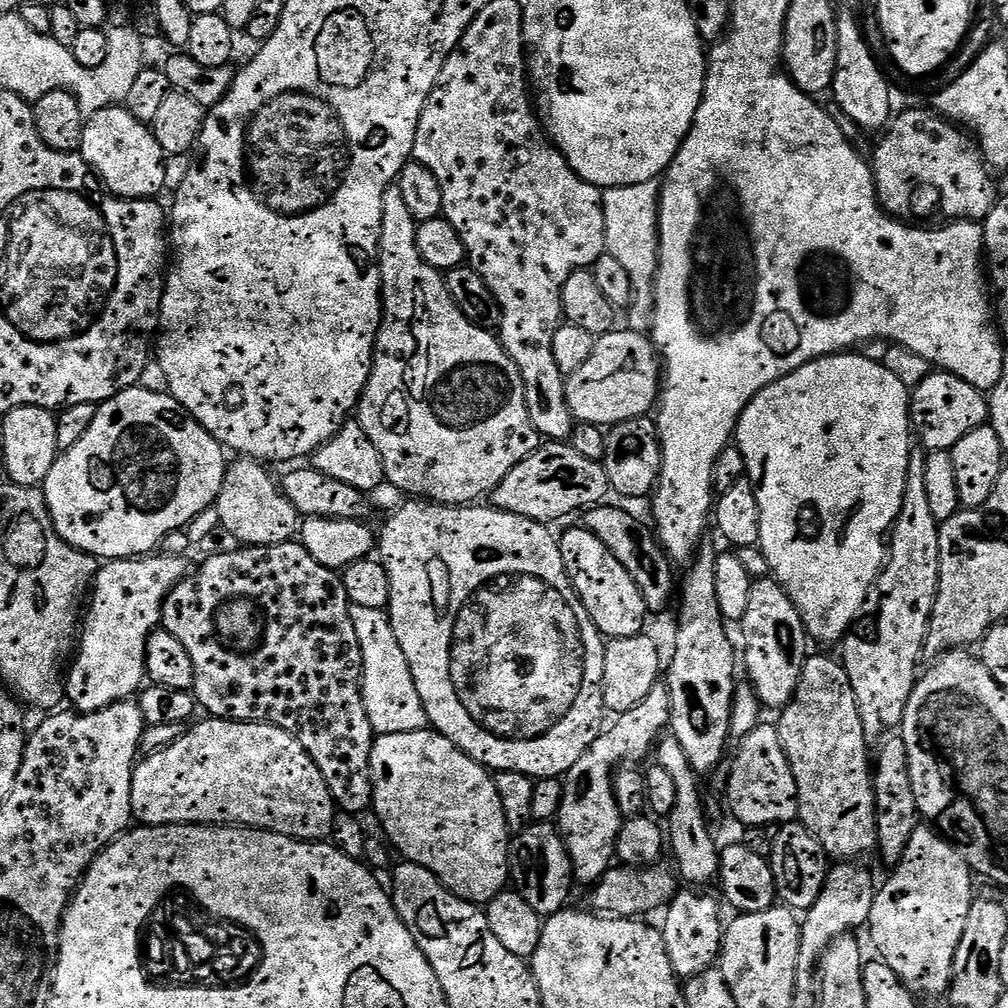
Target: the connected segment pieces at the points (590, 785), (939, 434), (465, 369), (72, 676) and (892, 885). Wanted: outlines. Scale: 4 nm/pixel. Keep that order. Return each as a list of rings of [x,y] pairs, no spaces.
[[[661,682],[634,706],[611,721],[610,727],[574,762],[572,769],[563,777],[564,797],[558,817],[560,835],[570,854],[572,874],[577,881],[595,886],[614,864],[616,839],[620,837],[622,817],[616,795],[612,789],[612,777],[617,768],[629,762],[640,762],[653,755],[658,741],[669,731],[670,694],[667,683]]]
[[[943,370],[932,373],[910,392],[910,423],[918,437],[919,443],[928,452],[949,451],[970,430],[983,428],[989,423],[988,402],[981,389],[970,386],[961,376]]]
[[[393,186],[386,190],[384,195],[384,209],[382,210],[382,234],[380,235],[380,290],[384,298],[384,316],[380,319],[380,333],[376,339],[376,353],[372,359],[370,378],[366,382],[366,390],[362,394],[358,405],[358,423],[362,430],[366,430],[366,438],[378,446],[378,454],[382,454],[384,478],[387,483],[398,486],[405,497],[430,500],[434,504],[450,504],[453,506],[468,506],[479,496],[487,497],[522,462],[540,447],[542,437],[536,427],[530,422],[530,414],[526,406],[526,390],[524,379],[518,366],[510,358],[510,354],[500,345],[499,335],[489,330],[462,314],[454,302],[448,289],[445,273],[434,266],[430,266],[418,252],[416,245],[416,229],[418,221],[410,214],[410,206],[406,206],[406,198],[402,198],[402,190]]]
[[[149,554],[130,560],[109,560],[97,571],[90,588],[92,605],[89,608],[87,605],[78,636],[76,661],[73,664],[71,661],[66,672],[66,700],[75,711],[97,712],[111,704],[131,700],[141,691],[146,680],[146,642],[150,634],[161,627],[160,611],[168,591],[189,575],[188,562],[182,556]]]
[[[921,826],[914,830],[910,846],[906,846],[906,854],[902,854],[893,872],[896,873],[876,889],[866,932],[872,935],[872,944],[880,951],[877,952],[879,959],[890,966],[890,970],[894,970],[894,974],[898,974],[913,993],[940,996],[944,992],[945,995],[952,986],[952,963],[958,944],[962,942],[962,932],[966,930],[966,918],[970,918],[974,873],[960,849],[932,826]]]

